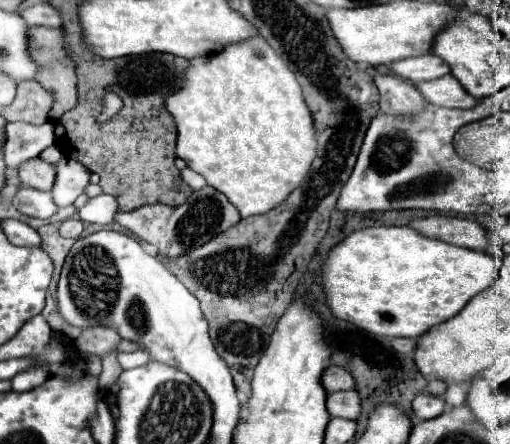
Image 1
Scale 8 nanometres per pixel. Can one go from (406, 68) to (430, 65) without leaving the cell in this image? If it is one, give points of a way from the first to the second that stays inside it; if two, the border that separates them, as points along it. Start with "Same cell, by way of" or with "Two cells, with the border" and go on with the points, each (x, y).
Same cell, by way of (418, 66)

